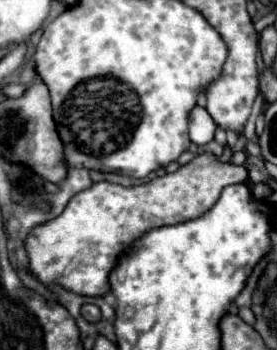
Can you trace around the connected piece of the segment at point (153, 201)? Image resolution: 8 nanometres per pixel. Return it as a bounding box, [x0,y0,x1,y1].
[25,155,247,295]

